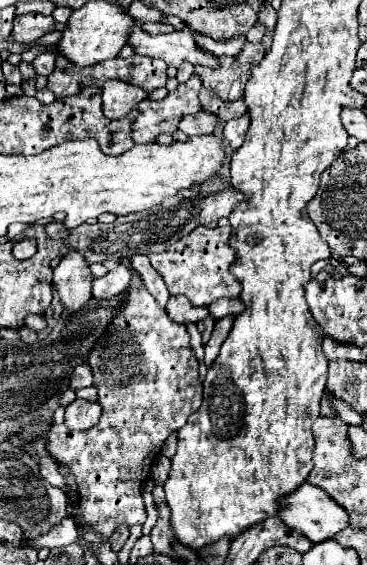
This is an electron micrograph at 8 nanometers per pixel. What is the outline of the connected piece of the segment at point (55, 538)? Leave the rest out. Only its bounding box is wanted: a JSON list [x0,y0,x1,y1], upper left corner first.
[29,517,77,549]

